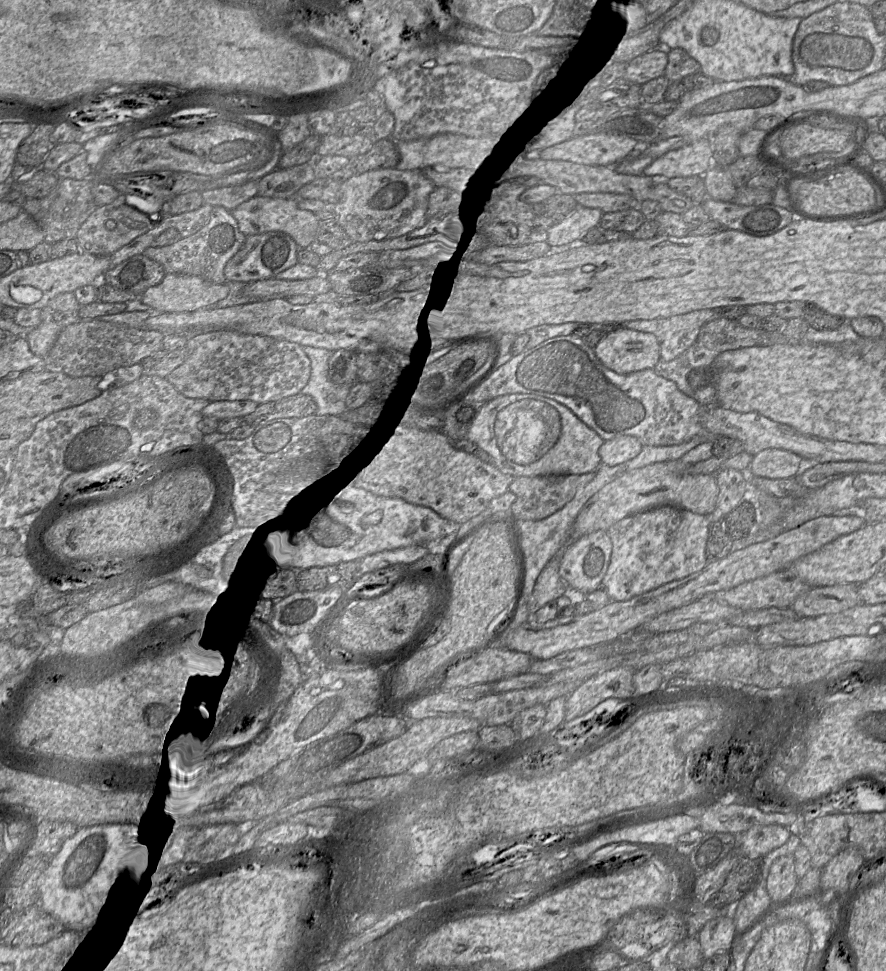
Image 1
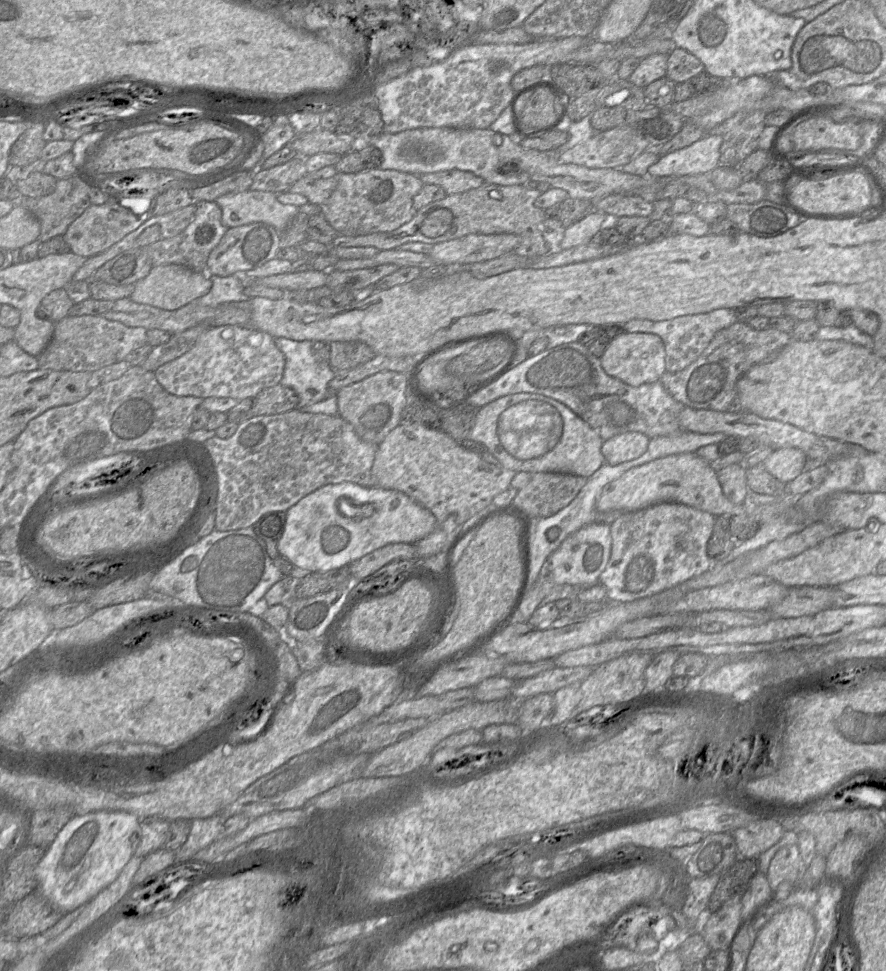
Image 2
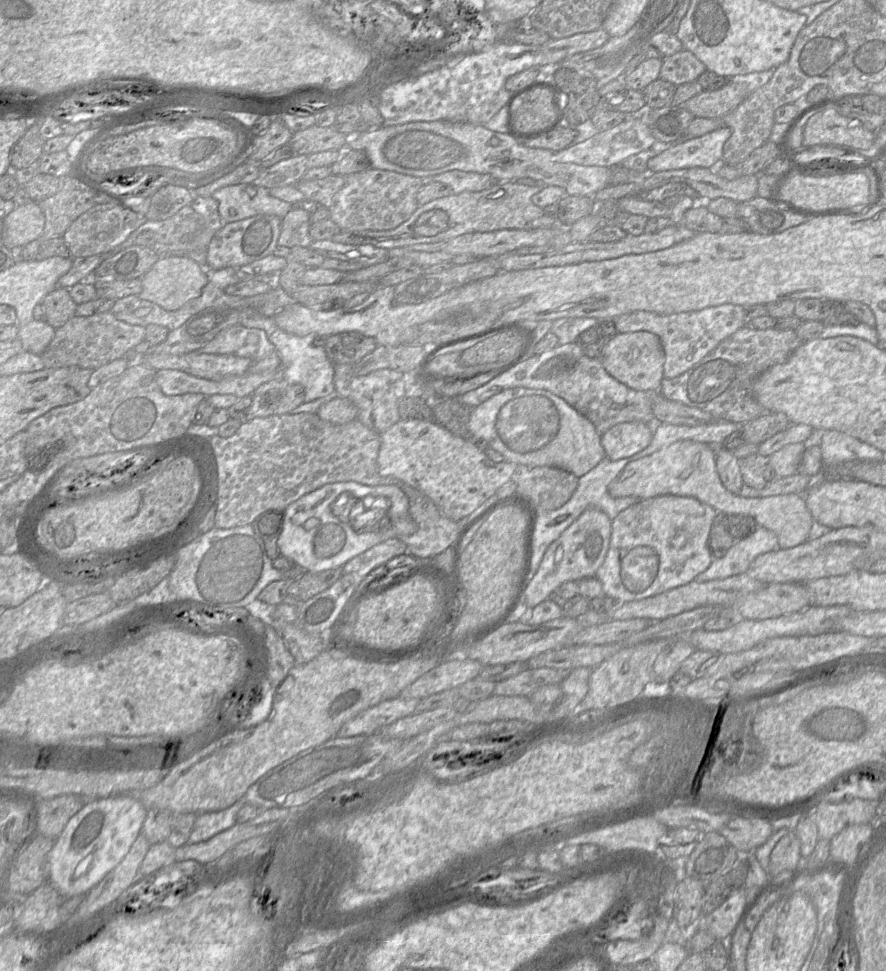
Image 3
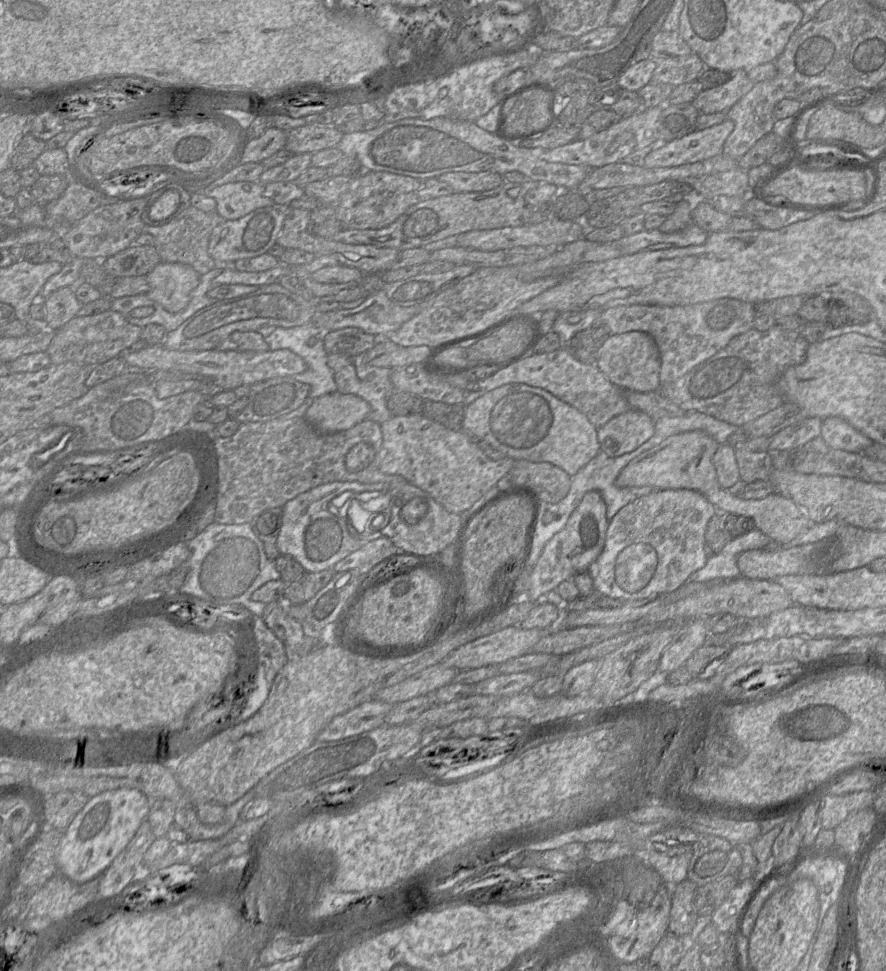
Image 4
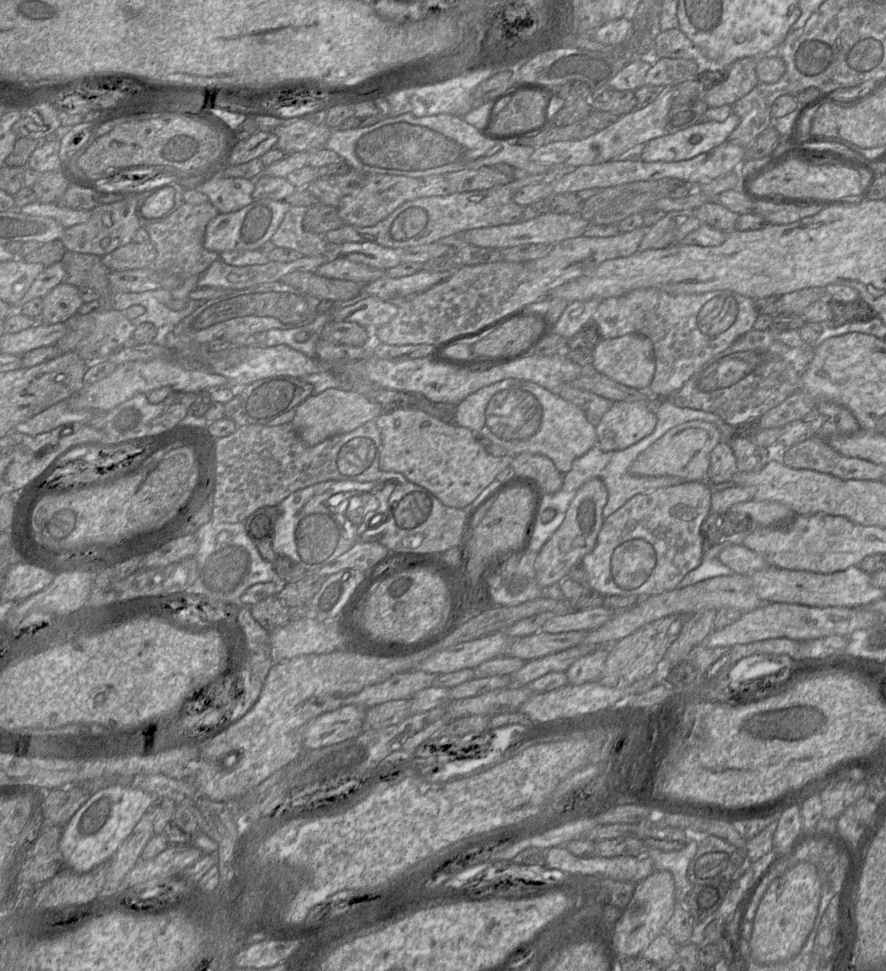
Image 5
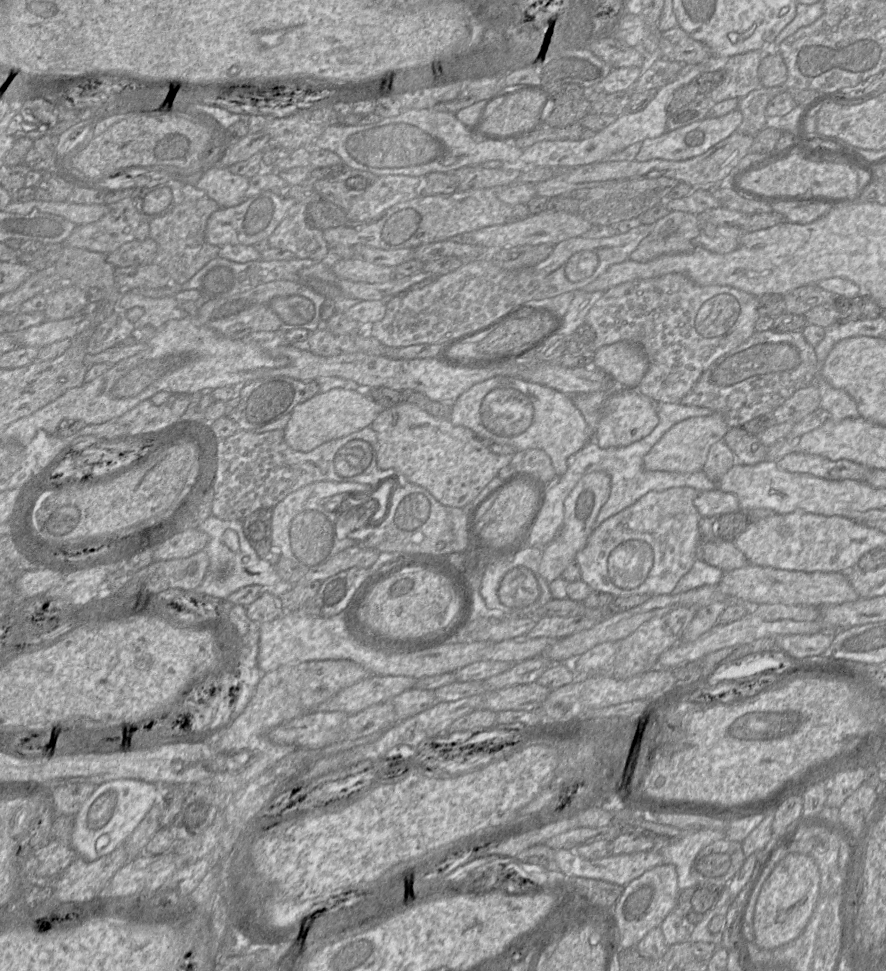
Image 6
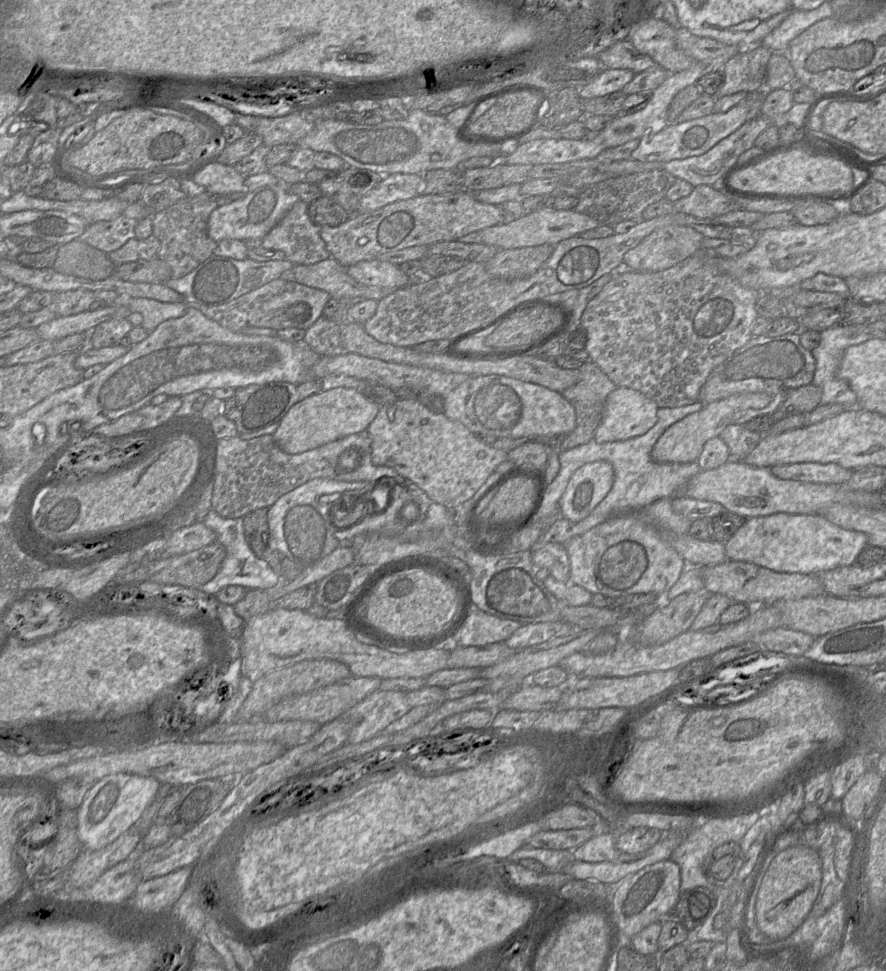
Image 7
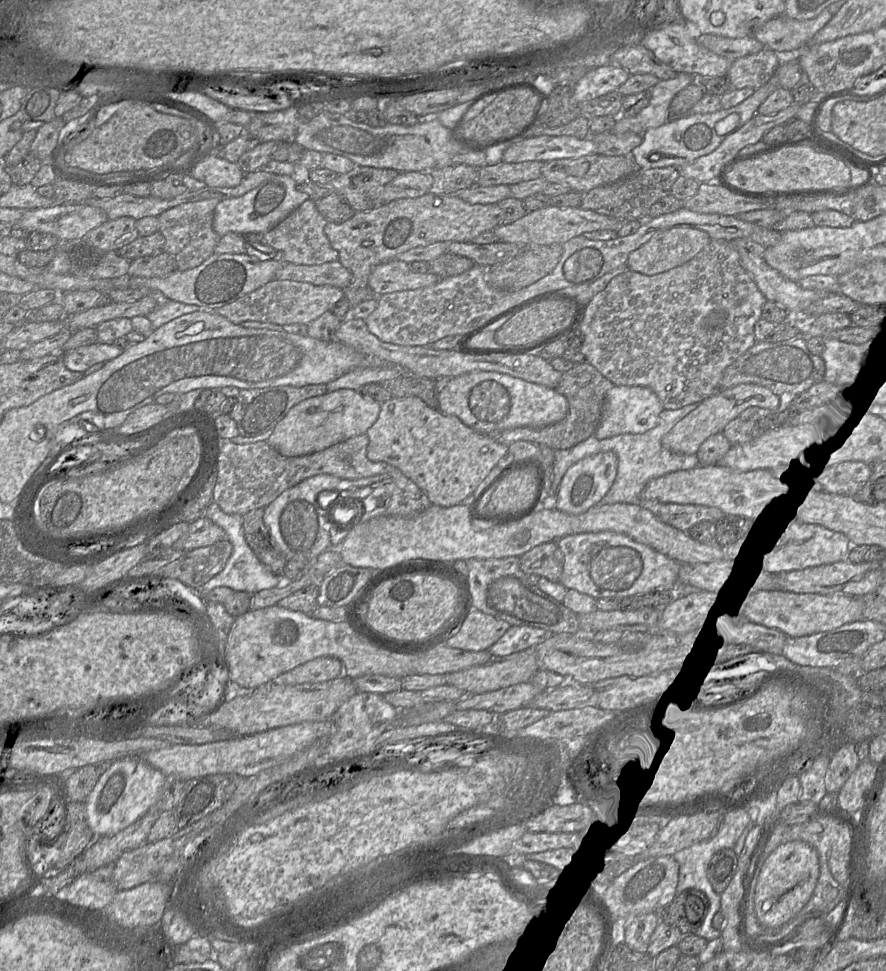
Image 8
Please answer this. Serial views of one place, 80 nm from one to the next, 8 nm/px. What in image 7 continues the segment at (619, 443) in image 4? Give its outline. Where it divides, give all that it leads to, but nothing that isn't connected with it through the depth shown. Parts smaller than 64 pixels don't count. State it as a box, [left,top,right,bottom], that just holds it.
[594,387,658,443]

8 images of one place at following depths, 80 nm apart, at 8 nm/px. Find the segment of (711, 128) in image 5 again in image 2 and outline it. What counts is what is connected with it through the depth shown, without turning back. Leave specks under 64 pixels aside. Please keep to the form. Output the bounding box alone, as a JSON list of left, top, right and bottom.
[648,134,720,178]

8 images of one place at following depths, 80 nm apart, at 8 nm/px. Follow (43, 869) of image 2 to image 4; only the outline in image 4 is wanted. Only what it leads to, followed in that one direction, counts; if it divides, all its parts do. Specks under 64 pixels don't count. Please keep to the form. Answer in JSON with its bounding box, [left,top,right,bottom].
[55,788,151,883]

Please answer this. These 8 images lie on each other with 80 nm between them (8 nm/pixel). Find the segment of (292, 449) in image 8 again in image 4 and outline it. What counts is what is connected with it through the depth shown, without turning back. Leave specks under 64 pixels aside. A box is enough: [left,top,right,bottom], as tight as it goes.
[305,392,370,434]

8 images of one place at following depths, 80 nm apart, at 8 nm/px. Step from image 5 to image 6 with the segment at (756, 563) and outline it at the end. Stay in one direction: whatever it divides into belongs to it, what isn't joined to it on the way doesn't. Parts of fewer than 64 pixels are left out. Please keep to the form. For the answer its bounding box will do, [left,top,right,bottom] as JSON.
[698,540,748,571]

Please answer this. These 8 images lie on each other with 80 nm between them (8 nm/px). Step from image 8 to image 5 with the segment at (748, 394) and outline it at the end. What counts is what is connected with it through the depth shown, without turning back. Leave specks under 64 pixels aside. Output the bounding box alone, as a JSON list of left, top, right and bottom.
[630,420,722,482]

